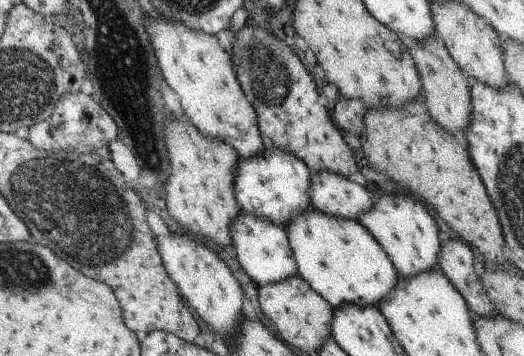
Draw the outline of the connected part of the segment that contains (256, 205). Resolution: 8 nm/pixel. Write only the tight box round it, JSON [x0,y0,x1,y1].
[234,145,312,229]

